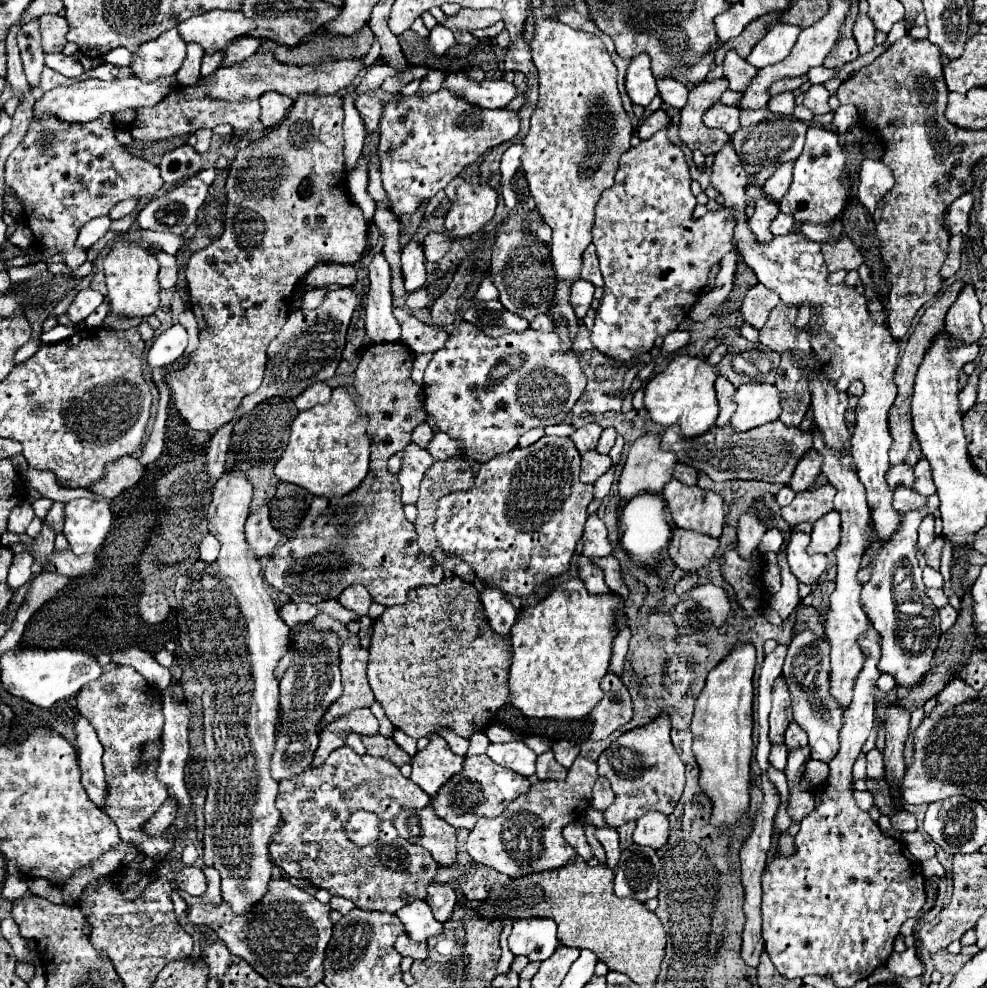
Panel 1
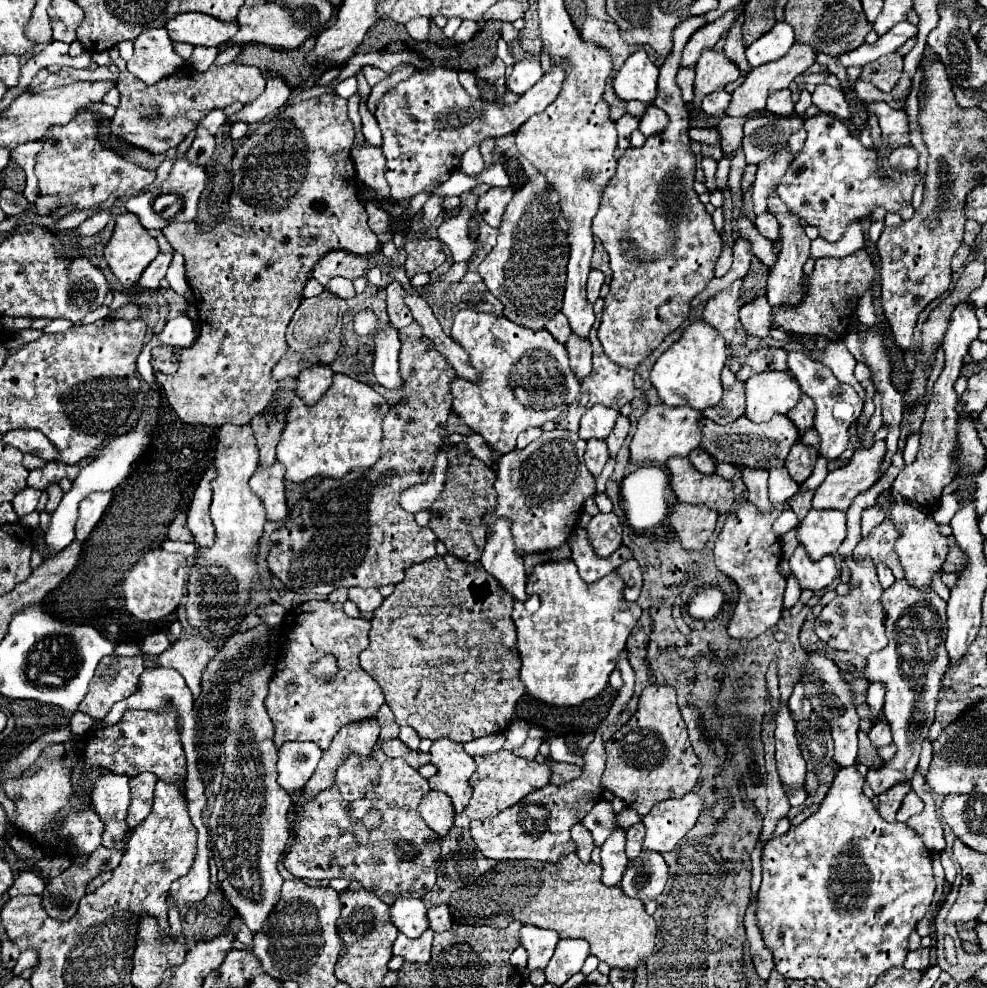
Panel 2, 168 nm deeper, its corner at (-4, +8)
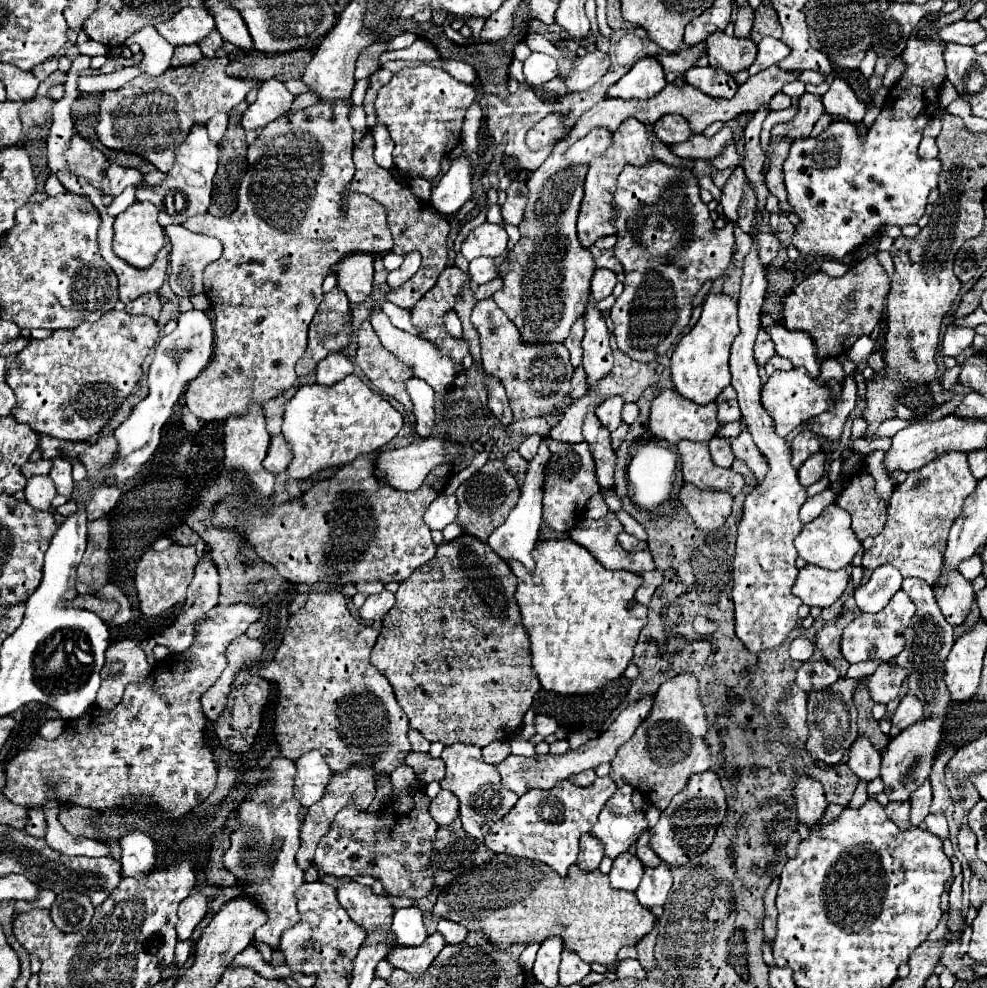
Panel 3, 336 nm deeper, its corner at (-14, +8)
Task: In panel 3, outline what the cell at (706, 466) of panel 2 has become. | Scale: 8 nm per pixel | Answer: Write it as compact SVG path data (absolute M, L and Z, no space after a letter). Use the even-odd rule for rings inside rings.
M714 438L710 440L710 454L712 454L712 462L720 468L730 468L732 462L734 462L734 454L732 454L732 448L730 444L726 444L726 440L722 438Z

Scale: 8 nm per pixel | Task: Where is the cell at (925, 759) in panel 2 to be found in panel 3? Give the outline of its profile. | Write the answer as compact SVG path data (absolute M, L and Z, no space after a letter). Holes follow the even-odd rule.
M938 812L938 814L928 814L926 816L926 826L932 834L936 834L940 840L944 840L948 836L948 820L946 820L946 814L944 812Z

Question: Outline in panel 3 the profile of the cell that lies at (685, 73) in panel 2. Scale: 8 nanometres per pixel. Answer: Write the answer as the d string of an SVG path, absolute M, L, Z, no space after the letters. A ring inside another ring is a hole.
M710 66L706 68L690 68L684 74L686 82L694 88L698 88L700 92L714 96L714 98L732 98L738 90L738 84L734 82L734 78L730 78L726 72L714 70Z

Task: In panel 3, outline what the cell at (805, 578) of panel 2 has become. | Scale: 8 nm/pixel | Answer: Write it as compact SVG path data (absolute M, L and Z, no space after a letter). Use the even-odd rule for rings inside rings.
M806 564L800 568L798 580L794 584L794 594L806 604L806 606L832 606L842 592L846 590L850 580L850 574L846 568L840 570L822 570L818 566Z

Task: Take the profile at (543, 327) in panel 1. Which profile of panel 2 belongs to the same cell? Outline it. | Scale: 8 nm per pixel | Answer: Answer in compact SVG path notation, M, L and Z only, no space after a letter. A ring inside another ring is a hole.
M558 312L546 326L546 330L560 342L560 344L566 344L568 342L568 336L570 336L570 324L566 320L566 316L562 312Z

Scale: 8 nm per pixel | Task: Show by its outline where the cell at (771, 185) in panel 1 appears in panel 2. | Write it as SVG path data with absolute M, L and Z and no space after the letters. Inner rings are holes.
M802 128L800 132L794 132L794 134L790 136L790 140L788 140L788 148L792 150L792 154L798 154L798 152L802 150L804 140L806 140L806 132L804 132L804 128Z

